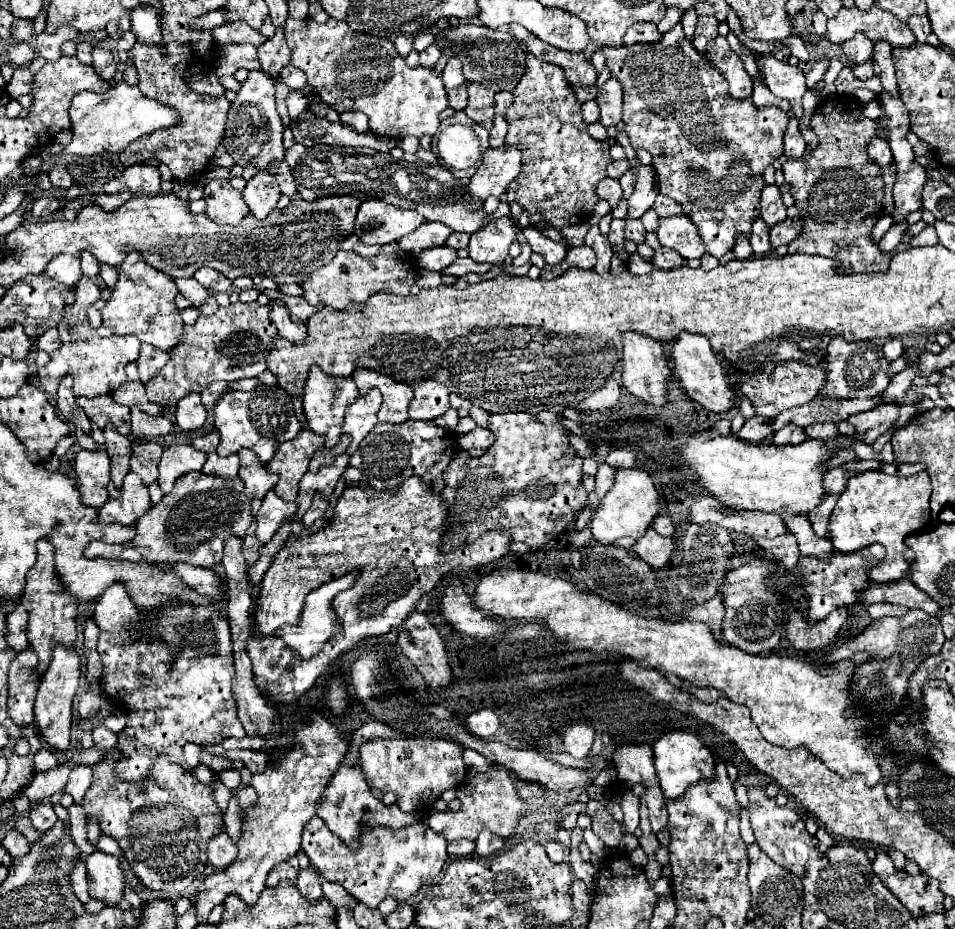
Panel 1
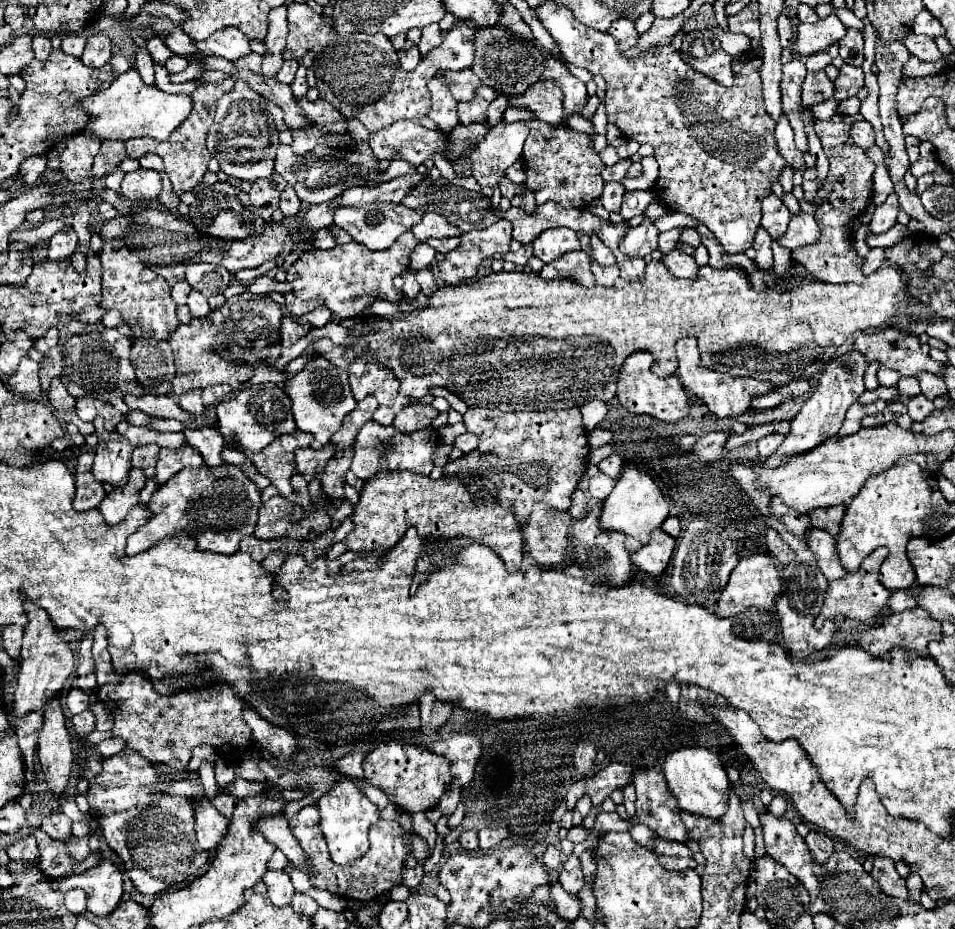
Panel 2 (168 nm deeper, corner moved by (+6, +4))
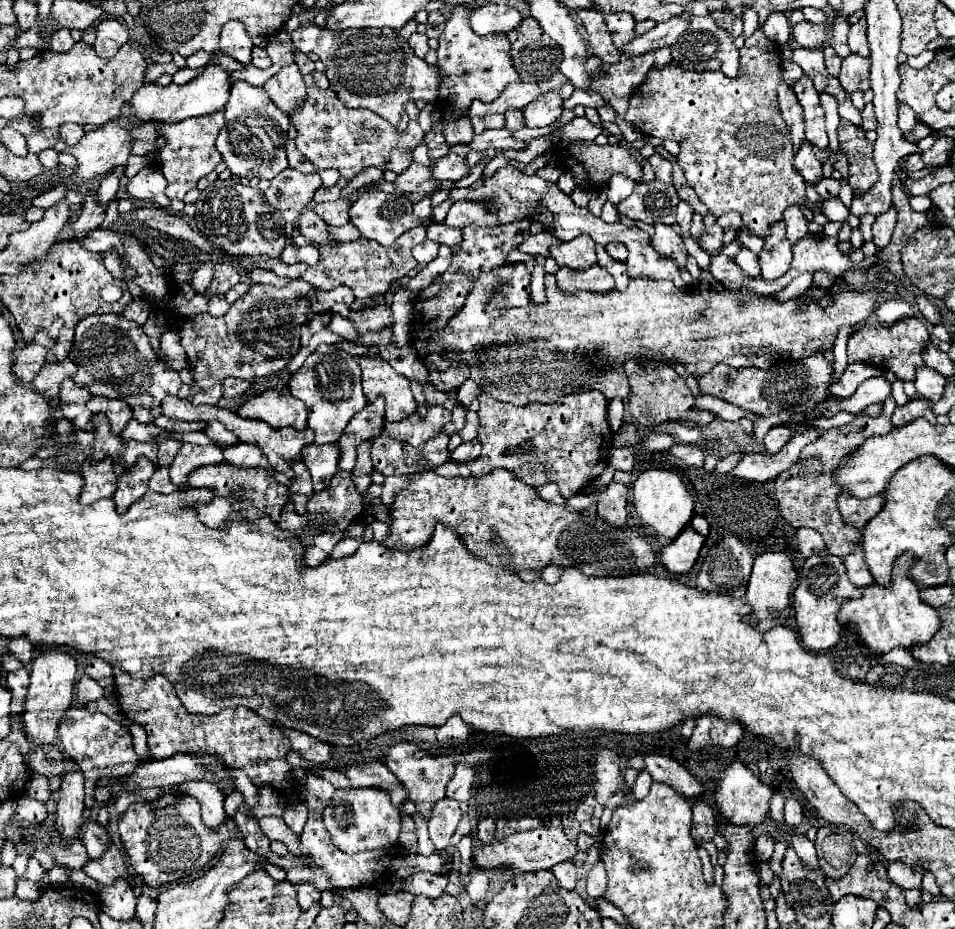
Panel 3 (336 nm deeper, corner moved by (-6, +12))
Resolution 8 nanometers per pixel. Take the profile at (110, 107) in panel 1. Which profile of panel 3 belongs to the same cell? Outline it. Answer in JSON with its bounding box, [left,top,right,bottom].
[130,62,230,124]

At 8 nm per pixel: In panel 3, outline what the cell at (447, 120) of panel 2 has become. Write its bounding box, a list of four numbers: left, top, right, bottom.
[444,116,474,144]

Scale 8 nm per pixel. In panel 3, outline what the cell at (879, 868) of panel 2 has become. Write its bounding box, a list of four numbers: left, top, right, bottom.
[888,862,924,890]

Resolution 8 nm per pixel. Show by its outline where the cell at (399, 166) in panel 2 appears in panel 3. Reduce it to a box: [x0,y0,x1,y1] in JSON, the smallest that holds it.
[341,167,384,199]

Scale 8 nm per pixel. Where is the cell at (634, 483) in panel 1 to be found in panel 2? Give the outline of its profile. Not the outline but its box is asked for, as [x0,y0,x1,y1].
[600,468,668,544]

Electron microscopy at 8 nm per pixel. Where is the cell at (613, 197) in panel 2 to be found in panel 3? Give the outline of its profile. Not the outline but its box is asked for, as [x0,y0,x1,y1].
[618,180,680,226]

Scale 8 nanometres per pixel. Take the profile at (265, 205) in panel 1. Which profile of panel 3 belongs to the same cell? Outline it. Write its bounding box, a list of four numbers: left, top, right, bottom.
[264,168,322,222]

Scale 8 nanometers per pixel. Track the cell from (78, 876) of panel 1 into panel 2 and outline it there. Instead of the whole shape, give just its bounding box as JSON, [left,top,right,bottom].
[64,838,90,864]

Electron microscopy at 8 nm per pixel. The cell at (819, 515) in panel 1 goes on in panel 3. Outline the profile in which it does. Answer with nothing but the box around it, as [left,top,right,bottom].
[838,492,886,528]

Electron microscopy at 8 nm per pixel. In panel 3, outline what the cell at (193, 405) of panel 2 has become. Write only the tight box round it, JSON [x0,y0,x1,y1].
[190,384,222,404]

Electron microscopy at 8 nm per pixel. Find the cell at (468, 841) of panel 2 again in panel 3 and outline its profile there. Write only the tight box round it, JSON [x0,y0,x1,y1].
[476,818,494,842]

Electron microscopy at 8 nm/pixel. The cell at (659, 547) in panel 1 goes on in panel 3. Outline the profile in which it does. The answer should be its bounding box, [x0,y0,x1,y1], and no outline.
[658,526,706,574]

